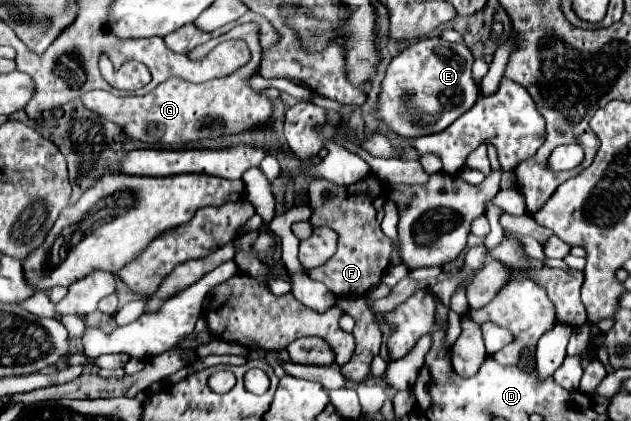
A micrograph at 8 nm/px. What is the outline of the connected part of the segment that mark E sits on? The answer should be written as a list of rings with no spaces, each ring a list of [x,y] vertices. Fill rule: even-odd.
[[[427,37],[403,49],[391,59],[383,81],[377,119],[385,121],[395,133],[405,137],[421,137],[443,131],[479,97],[479,85],[471,77],[473,53],[459,43]]]

